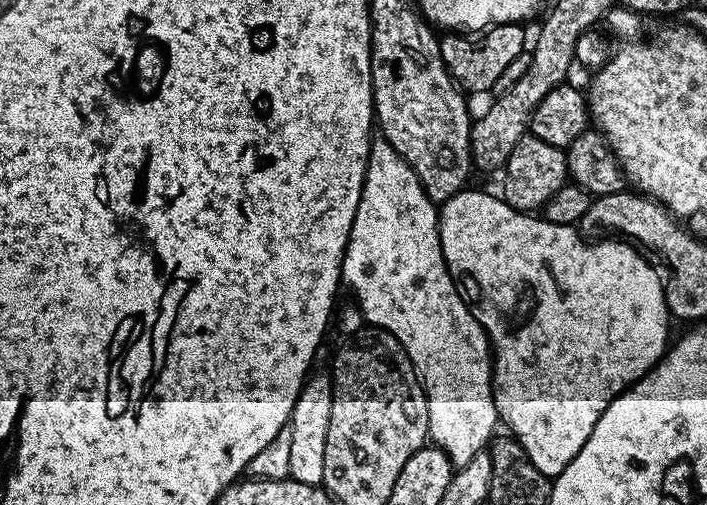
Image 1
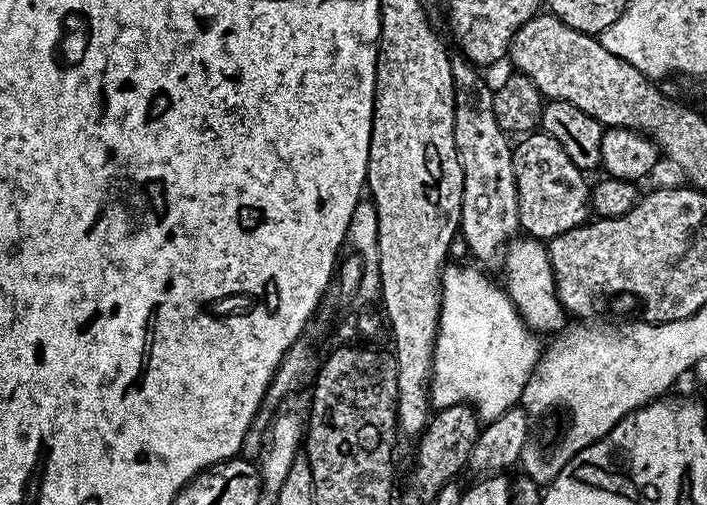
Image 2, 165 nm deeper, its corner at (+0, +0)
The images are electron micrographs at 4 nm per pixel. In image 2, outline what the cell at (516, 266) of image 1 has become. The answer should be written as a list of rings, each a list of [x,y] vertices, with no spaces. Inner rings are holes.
[[[516,238],[503,249],[502,261],[504,260],[504,281],[502,287],[512,300],[512,305],[520,311],[524,323],[537,334],[556,334],[565,327],[566,313],[563,304],[556,297],[556,275],[552,272],[552,259],[548,257],[547,247],[541,241],[531,238]]]

